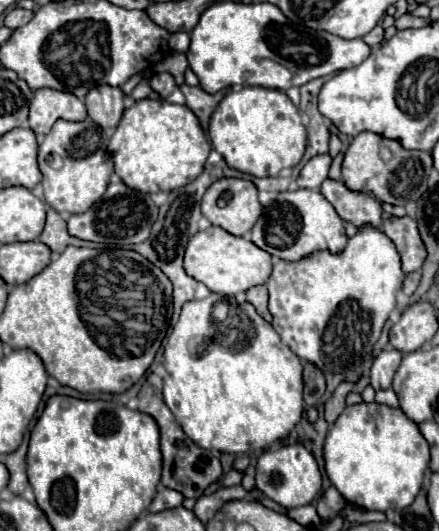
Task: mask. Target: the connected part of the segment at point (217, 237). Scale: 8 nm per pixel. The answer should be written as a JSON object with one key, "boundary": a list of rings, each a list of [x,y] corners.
{"boundary":[[[210,226],[208,230],[196,232],[188,242],[184,254],[184,270],[190,278],[208,286],[208,290],[214,294],[236,296],[252,286],[264,284],[270,278],[272,258],[268,256],[268,252],[256,248],[252,240],[242,236],[232,236],[218,226]]]}

